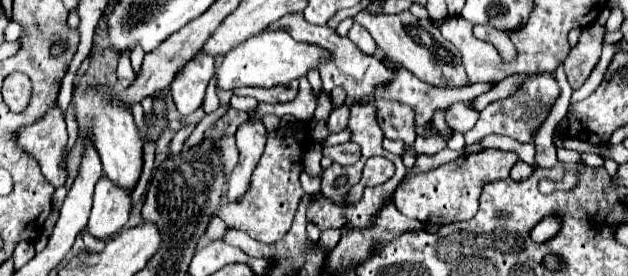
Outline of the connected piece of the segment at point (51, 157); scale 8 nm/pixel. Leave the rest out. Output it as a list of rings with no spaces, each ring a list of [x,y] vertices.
[[[58,107],[50,109],[44,119],[24,127],[18,133],[20,147],[38,159],[42,175],[54,187],[64,187],[68,179],[66,141],[68,141],[66,123]]]

